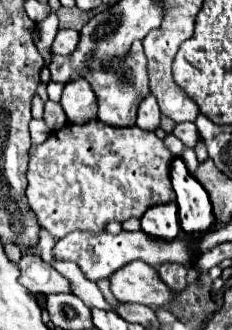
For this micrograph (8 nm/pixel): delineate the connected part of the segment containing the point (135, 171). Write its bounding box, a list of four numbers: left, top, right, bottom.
[26,121,174,239]

